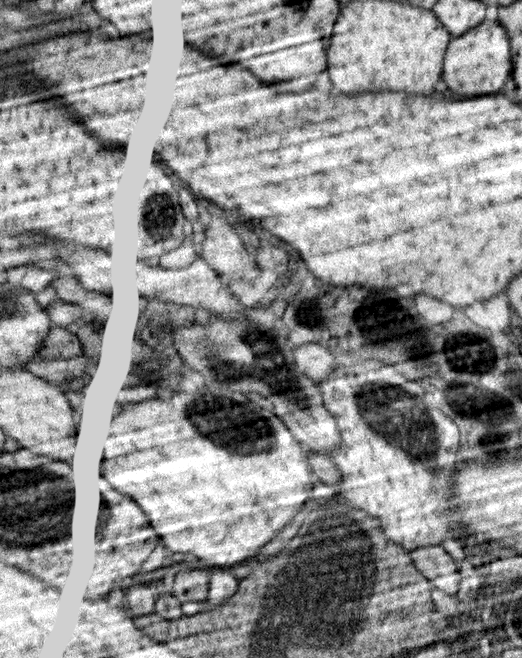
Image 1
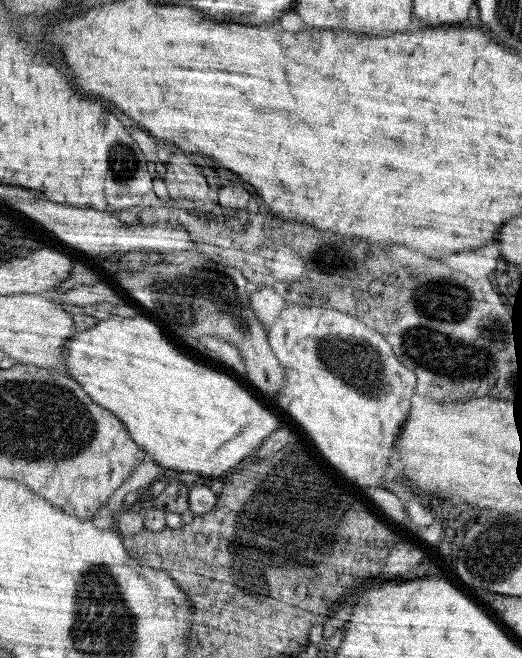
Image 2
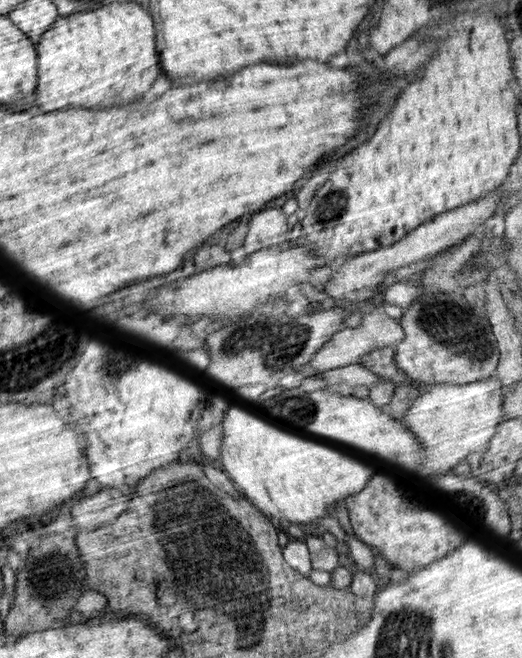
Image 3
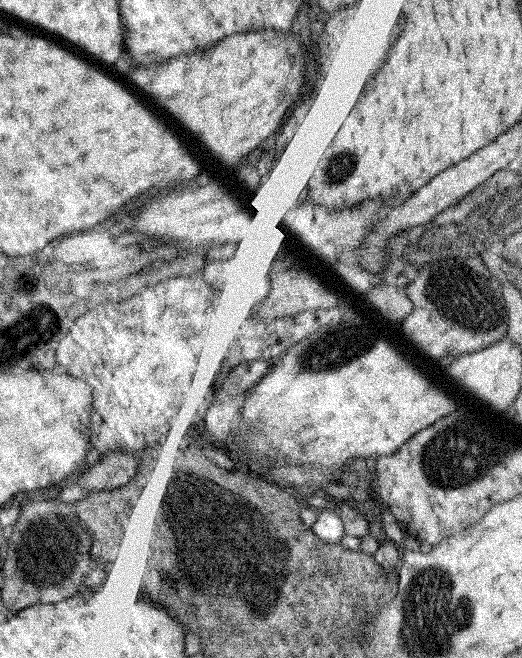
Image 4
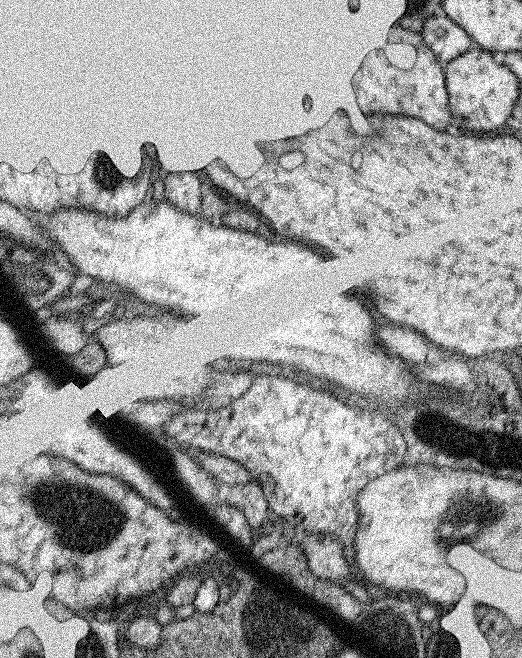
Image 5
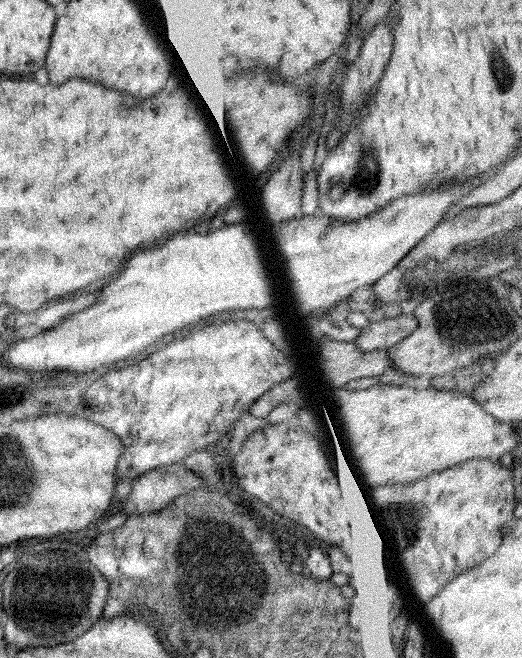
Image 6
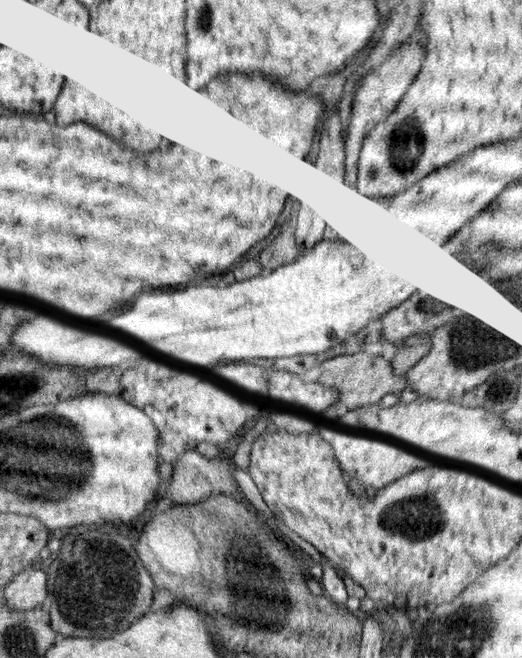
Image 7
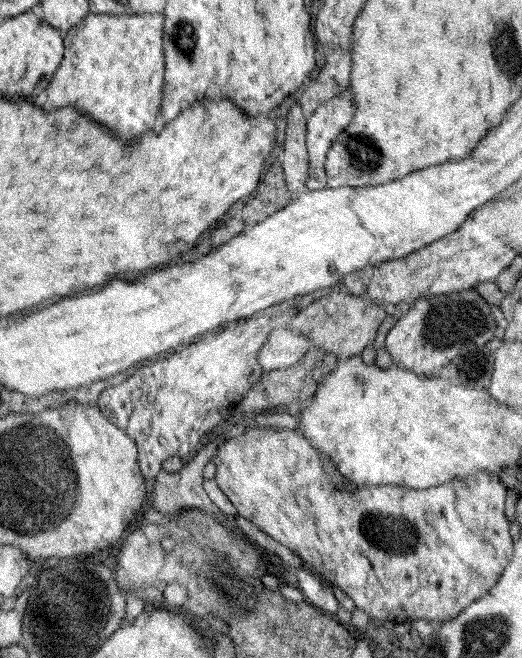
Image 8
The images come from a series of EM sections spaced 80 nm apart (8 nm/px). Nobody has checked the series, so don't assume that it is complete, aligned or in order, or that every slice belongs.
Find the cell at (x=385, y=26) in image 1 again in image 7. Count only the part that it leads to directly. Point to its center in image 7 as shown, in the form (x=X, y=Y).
(x=140, y=41)

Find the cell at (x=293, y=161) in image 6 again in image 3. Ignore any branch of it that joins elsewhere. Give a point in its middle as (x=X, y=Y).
(x=268, y=228)

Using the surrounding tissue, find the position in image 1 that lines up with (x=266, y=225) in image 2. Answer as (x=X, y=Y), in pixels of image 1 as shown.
(x=309, y=282)

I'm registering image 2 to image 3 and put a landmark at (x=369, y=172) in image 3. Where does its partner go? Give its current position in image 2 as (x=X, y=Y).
(x=81, y=126)

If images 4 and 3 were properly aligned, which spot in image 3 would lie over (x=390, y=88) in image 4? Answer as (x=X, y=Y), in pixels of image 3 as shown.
(x=392, y=131)

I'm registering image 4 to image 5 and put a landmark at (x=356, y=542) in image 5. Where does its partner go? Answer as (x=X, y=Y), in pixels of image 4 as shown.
(x=100, y=444)

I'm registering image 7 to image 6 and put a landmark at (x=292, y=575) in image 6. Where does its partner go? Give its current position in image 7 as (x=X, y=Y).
(x=314, y=595)

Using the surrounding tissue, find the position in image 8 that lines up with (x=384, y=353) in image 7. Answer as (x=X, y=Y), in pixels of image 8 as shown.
(x=373, y=301)

